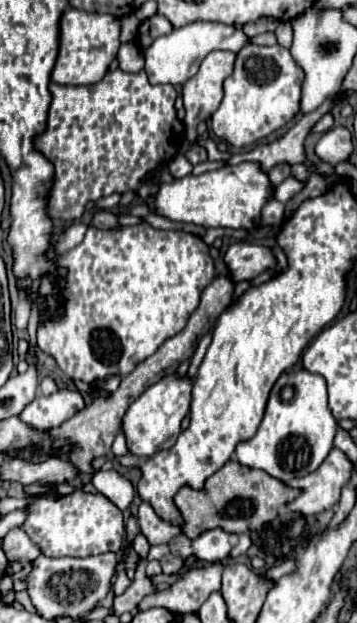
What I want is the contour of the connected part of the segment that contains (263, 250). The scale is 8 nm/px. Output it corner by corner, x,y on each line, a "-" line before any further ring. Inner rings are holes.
236,242
224,256
228,276
232,282
254,280
258,274
274,266
274,254
270,248
254,242

